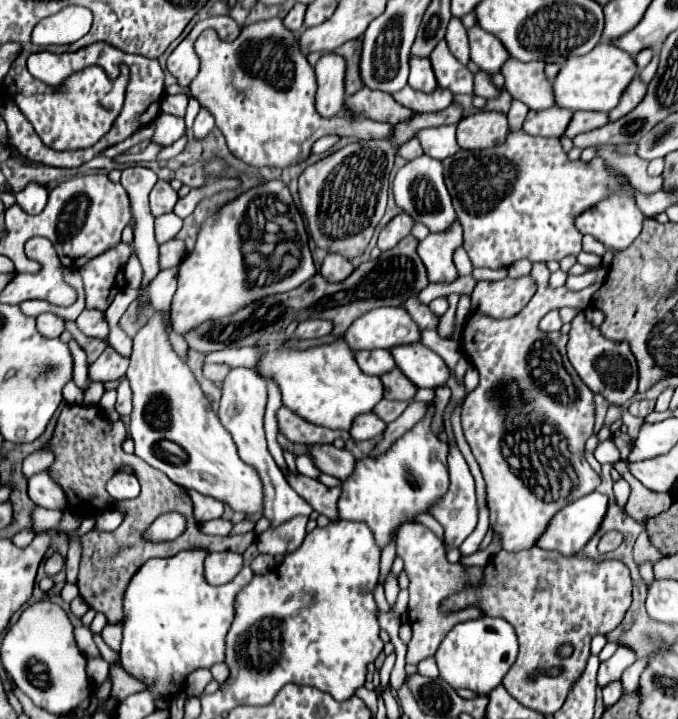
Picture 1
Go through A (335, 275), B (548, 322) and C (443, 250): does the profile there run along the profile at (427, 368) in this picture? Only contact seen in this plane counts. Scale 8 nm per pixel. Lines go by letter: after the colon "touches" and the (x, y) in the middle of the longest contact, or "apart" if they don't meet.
A: apart
B: apart
C: apart

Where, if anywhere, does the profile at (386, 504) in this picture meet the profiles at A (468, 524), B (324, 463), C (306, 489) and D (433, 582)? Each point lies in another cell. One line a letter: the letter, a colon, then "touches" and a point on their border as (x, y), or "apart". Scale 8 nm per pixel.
A: touches (448, 478)
B: touches (352, 471)
C: touches (337, 501)
D: touches (402, 526)

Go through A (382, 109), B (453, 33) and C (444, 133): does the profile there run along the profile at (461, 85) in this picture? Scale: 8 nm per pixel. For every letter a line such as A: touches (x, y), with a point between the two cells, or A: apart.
A: apart
B: touches (453, 53)
C: apart

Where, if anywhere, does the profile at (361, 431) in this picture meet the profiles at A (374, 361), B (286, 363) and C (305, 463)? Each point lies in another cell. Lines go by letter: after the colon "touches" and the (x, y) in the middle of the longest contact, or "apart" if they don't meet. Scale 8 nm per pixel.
A: apart
B: touches (356, 417)
C: apart

